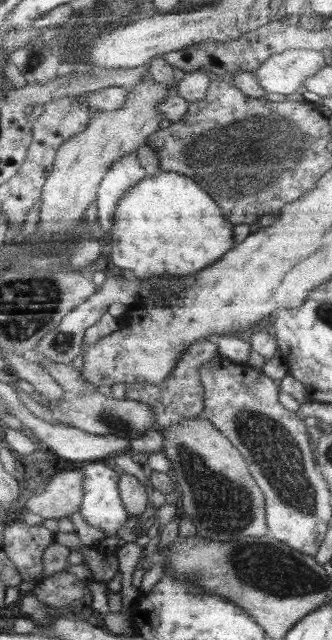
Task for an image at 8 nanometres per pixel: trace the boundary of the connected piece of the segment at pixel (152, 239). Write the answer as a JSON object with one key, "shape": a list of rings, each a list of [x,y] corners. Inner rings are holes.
{"shape":[[[160,172],[156,177],[144,176],[118,202],[116,220],[112,228],[112,250],[110,260],[113,266],[123,269],[133,278],[152,278],[152,276],[184,276],[214,264],[235,245],[233,227],[222,214],[218,204],[185,175],[176,172]]]}

